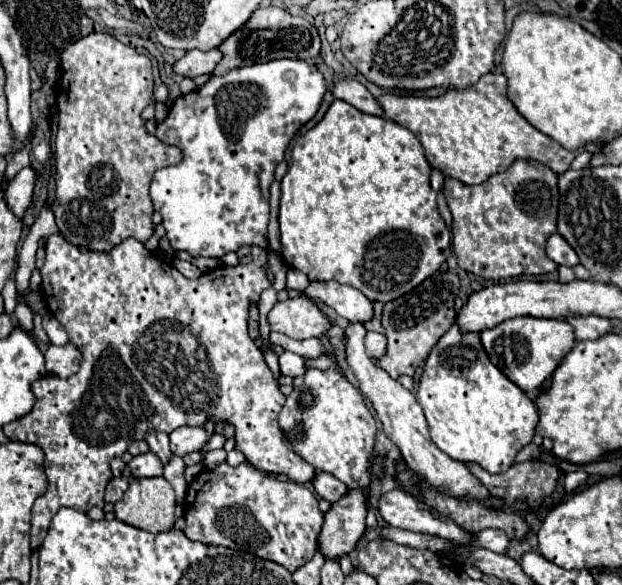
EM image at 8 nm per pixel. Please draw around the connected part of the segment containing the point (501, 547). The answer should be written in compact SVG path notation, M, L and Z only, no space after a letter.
M482 530L482 532L478 532L476 540L470 546L488 548L496 554L506 554L510 548L510 538L504 530Z

